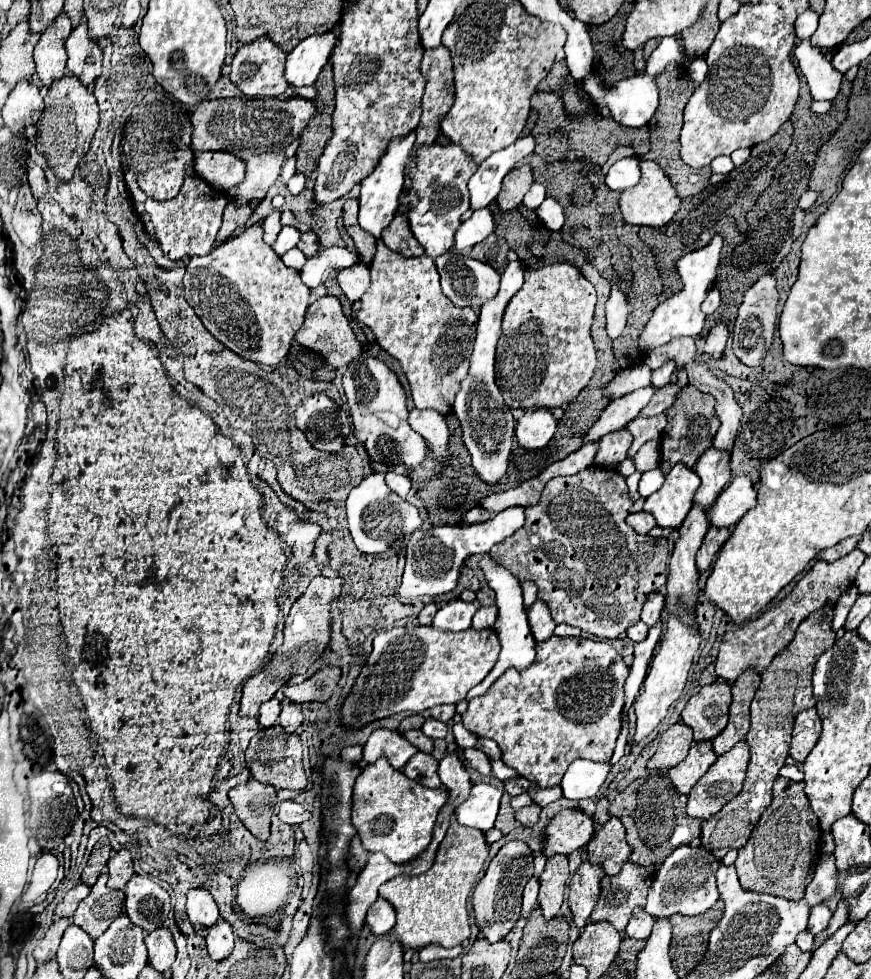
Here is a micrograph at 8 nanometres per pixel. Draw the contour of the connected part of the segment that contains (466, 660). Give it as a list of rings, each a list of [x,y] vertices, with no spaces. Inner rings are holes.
[[[416,626],[412,630],[392,628],[378,632],[374,650],[340,708],[340,724],[348,730],[358,730],[400,712],[422,714],[438,704],[458,704],[470,688],[486,678],[498,660],[498,652],[500,642],[492,628],[446,632]]]

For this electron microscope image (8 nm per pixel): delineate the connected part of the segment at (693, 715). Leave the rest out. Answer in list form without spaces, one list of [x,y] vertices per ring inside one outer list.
[[[716,680],[692,696],[682,710],[682,722],[692,728],[694,742],[714,740],[728,722],[728,708],[732,702],[730,686]]]

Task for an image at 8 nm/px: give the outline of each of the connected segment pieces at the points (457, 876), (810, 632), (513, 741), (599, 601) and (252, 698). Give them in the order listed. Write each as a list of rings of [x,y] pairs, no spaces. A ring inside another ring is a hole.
[[[452,816],[448,834],[442,840],[436,862],[428,872],[420,876],[396,876],[380,886],[380,896],[396,910],[394,932],[398,934],[398,940],[404,948],[424,948],[428,944],[452,948],[470,936],[466,900],[486,858],[488,846],[484,832],[476,828],[464,828]]]
[[[828,604],[822,610],[810,614],[796,630],[792,644],[774,658],[772,666],[762,672],[760,688],[750,706],[750,732],[746,734],[746,742],[750,748],[750,762],[744,778],[744,788],[736,798],[732,798],[718,814],[702,822],[702,846],[710,850],[718,860],[728,850],[740,850],[756,826],[762,812],[772,802],[772,784],[778,776],[778,770],[784,766],[788,758],[790,740],[792,740],[792,724],[798,712],[814,708],[816,700],[812,696],[812,672],[816,660],[834,644],[832,630],[832,614],[834,606]]]
[[[552,636],[548,642],[540,642],[536,646],[536,660],[528,670],[506,670],[486,694],[470,700],[468,710],[462,714],[462,722],[466,730],[476,736],[496,740],[502,750],[502,760],[522,778],[544,788],[556,786],[576,758],[588,758],[594,762],[608,762],[612,758],[616,738],[620,734],[624,680],[628,674],[630,668],[608,642]]]
[[[590,466],[586,470],[582,470],[580,474],[574,474],[574,476],[564,476],[564,478],[552,478],[544,490],[542,490],[542,498],[536,506],[530,506],[526,508],[526,524],[510,538],[506,538],[504,542],[492,546],[490,550],[490,556],[492,560],[496,560],[500,566],[504,566],[506,570],[510,570],[520,582],[534,582],[538,586],[538,600],[542,600],[552,618],[558,622],[558,624],[570,624],[570,626],[576,626],[580,628],[582,632],[590,632],[598,638],[618,638],[620,634],[624,634],[632,624],[636,624],[640,620],[640,612],[642,612],[642,606],[648,598],[648,594],[652,592],[660,592],[662,586],[666,584],[666,578],[668,578],[668,556],[670,556],[670,550],[668,550],[668,542],[666,538],[652,538],[652,536],[640,536],[636,534],[628,524],[626,524],[626,516],[630,514],[630,506],[634,504],[634,500],[630,498],[630,492],[628,492],[628,486],[626,486],[626,478],[622,474],[618,474],[616,470],[610,470],[610,468],[602,468],[602,466]]]
[[[316,576],[306,588],[306,592],[294,602],[284,624],[282,646],[274,652],[272,660],[258,674],[254,674],[242,688],[240,716],[256,718],[262,702],[270,700],[292,676],[306,674],[306,670],[322,656],[324,648],[330,642],[330,602],[340,596],[340,588],[342,588],[342,578]]]

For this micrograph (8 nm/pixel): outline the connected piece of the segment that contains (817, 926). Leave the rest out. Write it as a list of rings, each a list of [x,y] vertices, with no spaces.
[[[816,904],[816,906],[812,906],[810,918],[808,918],[808,932],[814,934],[814,936],[820,934],[820,932],[828,926],[830,916],[832,916],[832,912],[830,912],[830,908],[828,908],[826,904]]]

